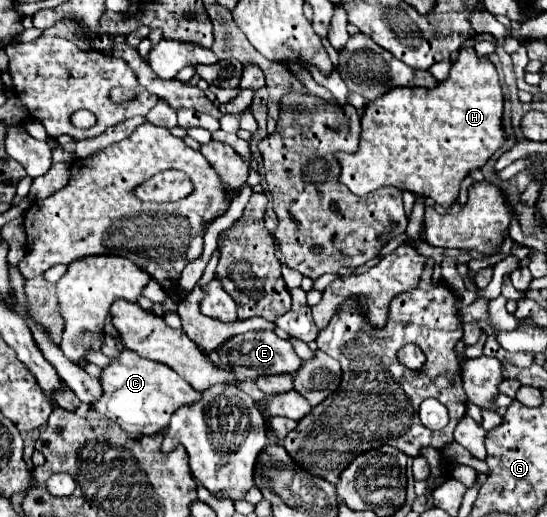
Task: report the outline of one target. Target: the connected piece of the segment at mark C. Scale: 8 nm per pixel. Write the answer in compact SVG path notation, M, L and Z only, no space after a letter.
M123 348L117 358L111 358L111 362L101 368L101 388L103 392L99 400L93 402L95 410L119 422L119 426L129 434L161 432L169 426L169 418L179 406L201 398L199 392L195 392L189 382L181 380L181 376L177 376L169 366L145 360L129 348Z

